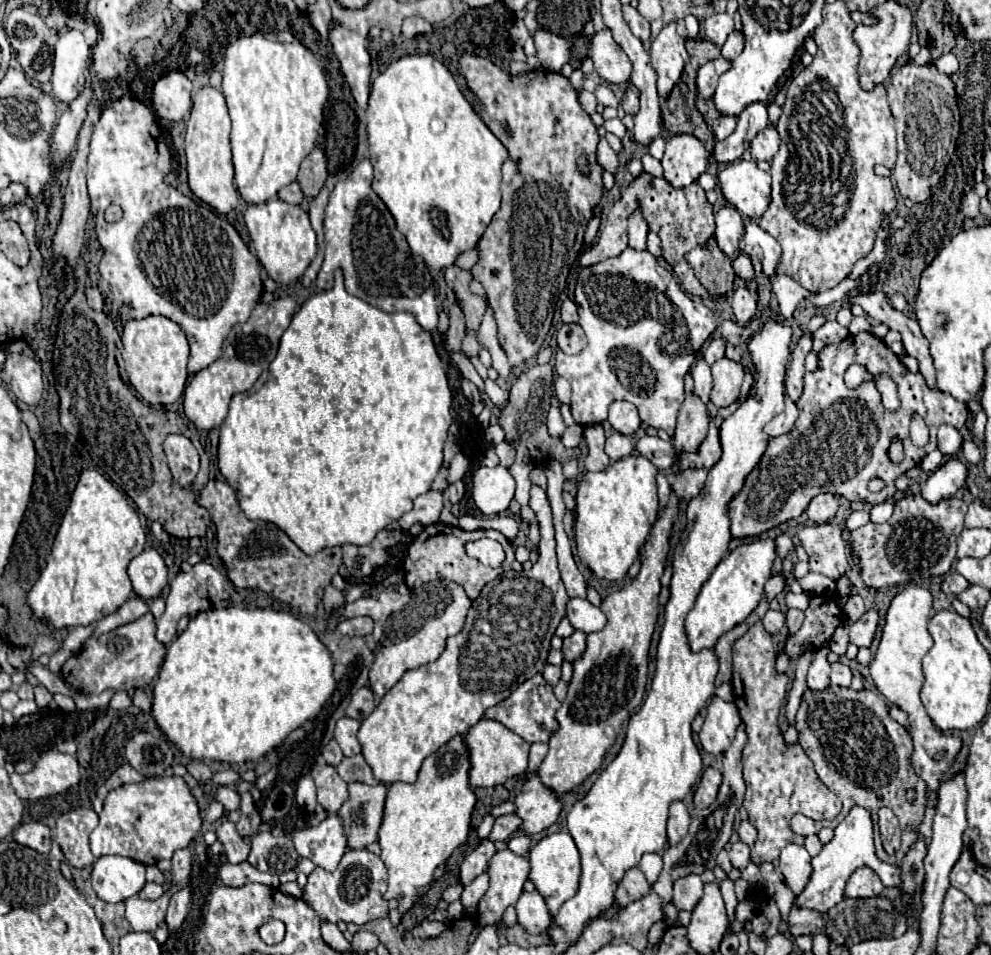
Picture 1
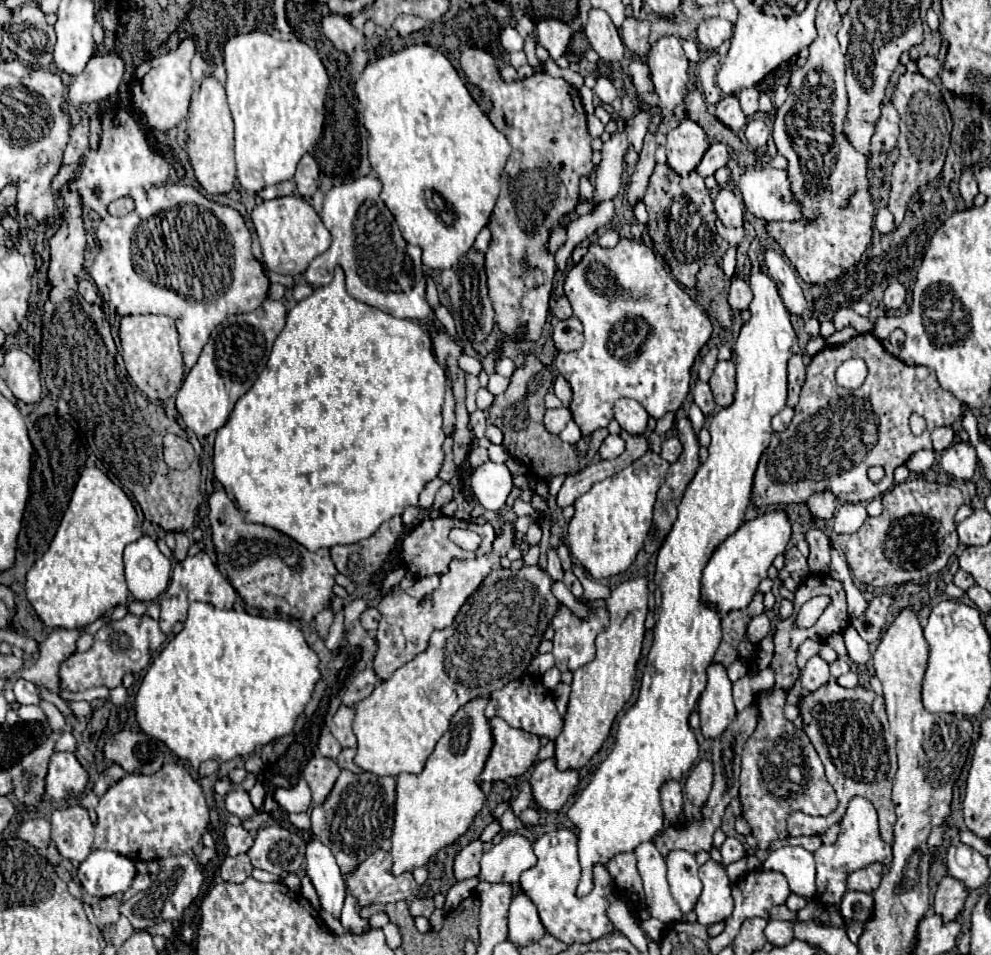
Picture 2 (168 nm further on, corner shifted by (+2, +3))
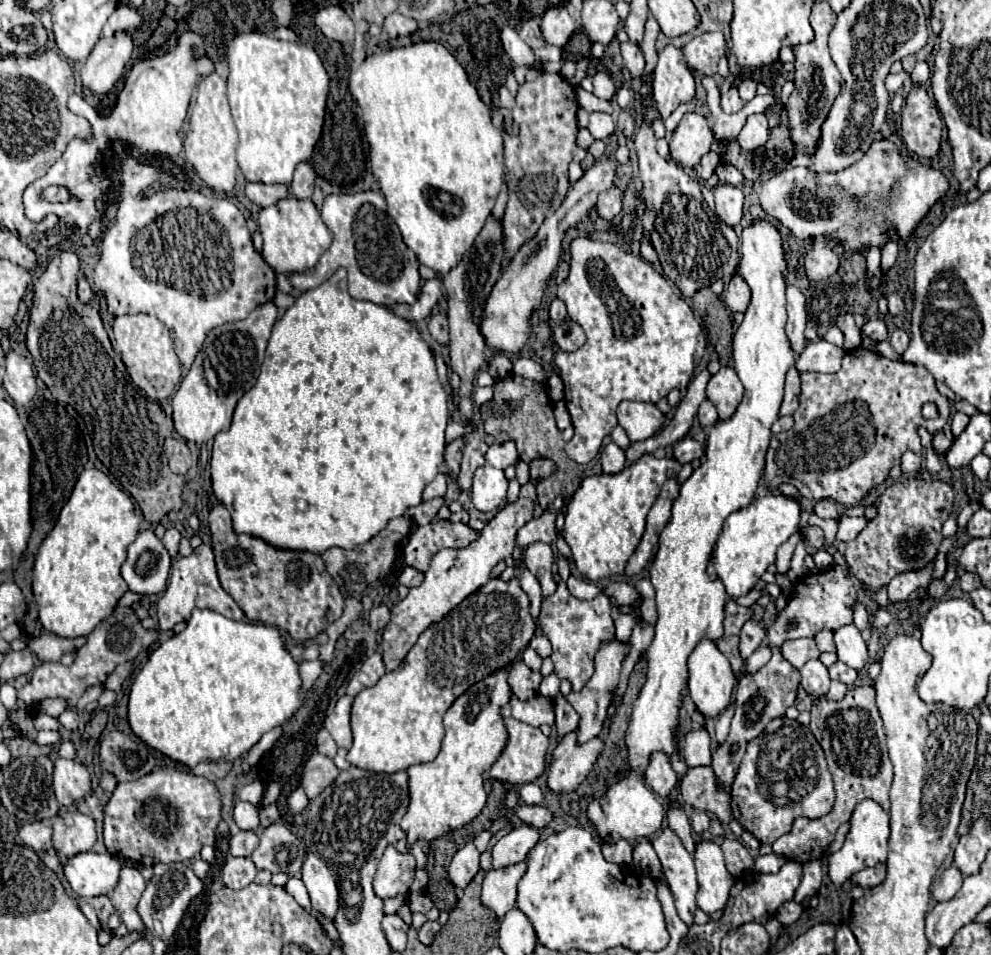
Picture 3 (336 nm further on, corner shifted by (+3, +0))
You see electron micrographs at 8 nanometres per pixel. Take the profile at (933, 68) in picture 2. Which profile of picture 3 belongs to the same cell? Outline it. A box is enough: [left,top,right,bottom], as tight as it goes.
[911,61,931,85]

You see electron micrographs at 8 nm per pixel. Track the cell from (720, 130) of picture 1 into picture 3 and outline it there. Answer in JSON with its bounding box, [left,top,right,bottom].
[721,87,745,113]

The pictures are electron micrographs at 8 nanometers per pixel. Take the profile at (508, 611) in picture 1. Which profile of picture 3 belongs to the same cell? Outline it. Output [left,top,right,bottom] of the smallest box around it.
[347,577,535,773]

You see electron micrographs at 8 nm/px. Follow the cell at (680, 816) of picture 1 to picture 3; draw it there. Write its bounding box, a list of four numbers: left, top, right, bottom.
[645,753,677,797]

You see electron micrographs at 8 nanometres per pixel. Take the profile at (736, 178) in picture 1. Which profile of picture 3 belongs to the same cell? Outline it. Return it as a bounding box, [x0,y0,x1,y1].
[759,139,949,253]

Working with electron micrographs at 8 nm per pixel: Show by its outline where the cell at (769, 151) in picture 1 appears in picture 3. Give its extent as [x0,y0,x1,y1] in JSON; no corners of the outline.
[737,113,769,151]

